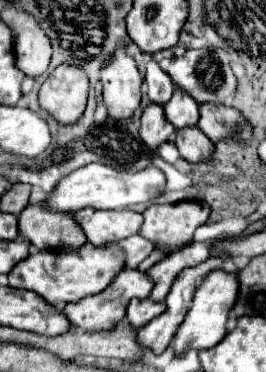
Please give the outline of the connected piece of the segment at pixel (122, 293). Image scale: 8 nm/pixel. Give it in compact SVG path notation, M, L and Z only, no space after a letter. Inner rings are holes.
M122 269L118 273L118 277L114 277L114 281L102 293L84 297L78 303L68 303L62 313L70 319L70 323L74 327L78 327L82 331L90 331L90 333L94 333L94 331L108 331L126 315L126 307L128 307L130 299L134 299L134 297L138 297L138 299L148 297L152 287L154 287L154 281L146 273L142 273L138 269Z

